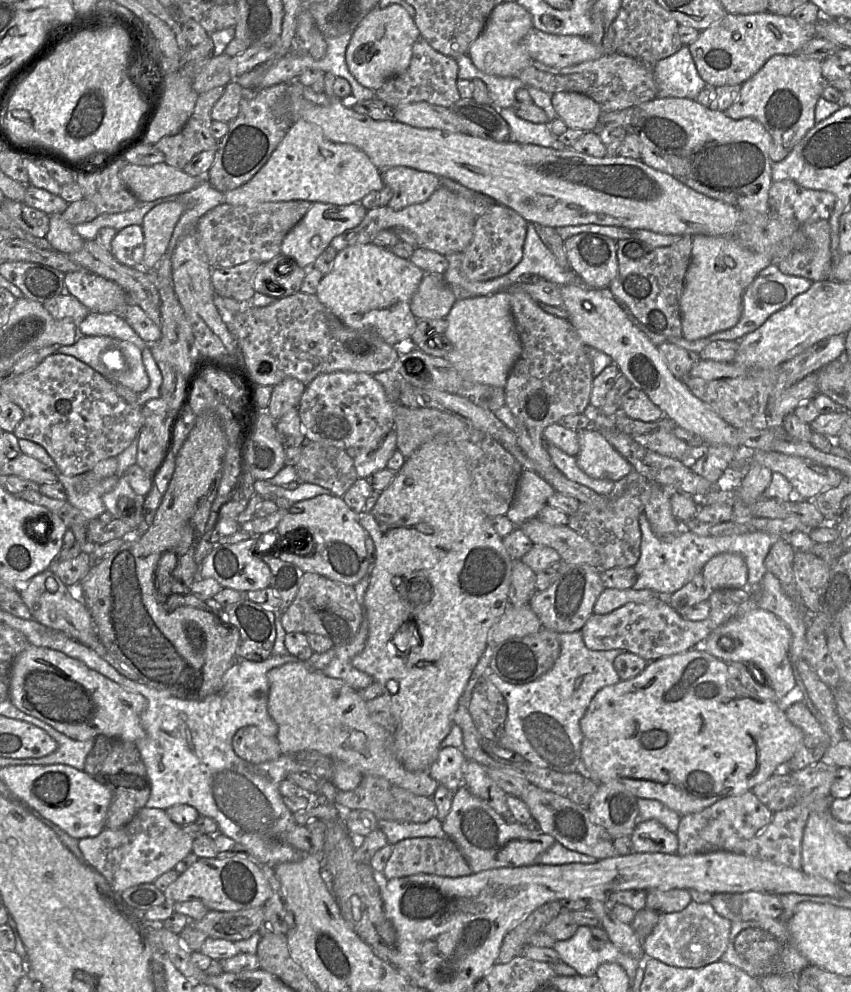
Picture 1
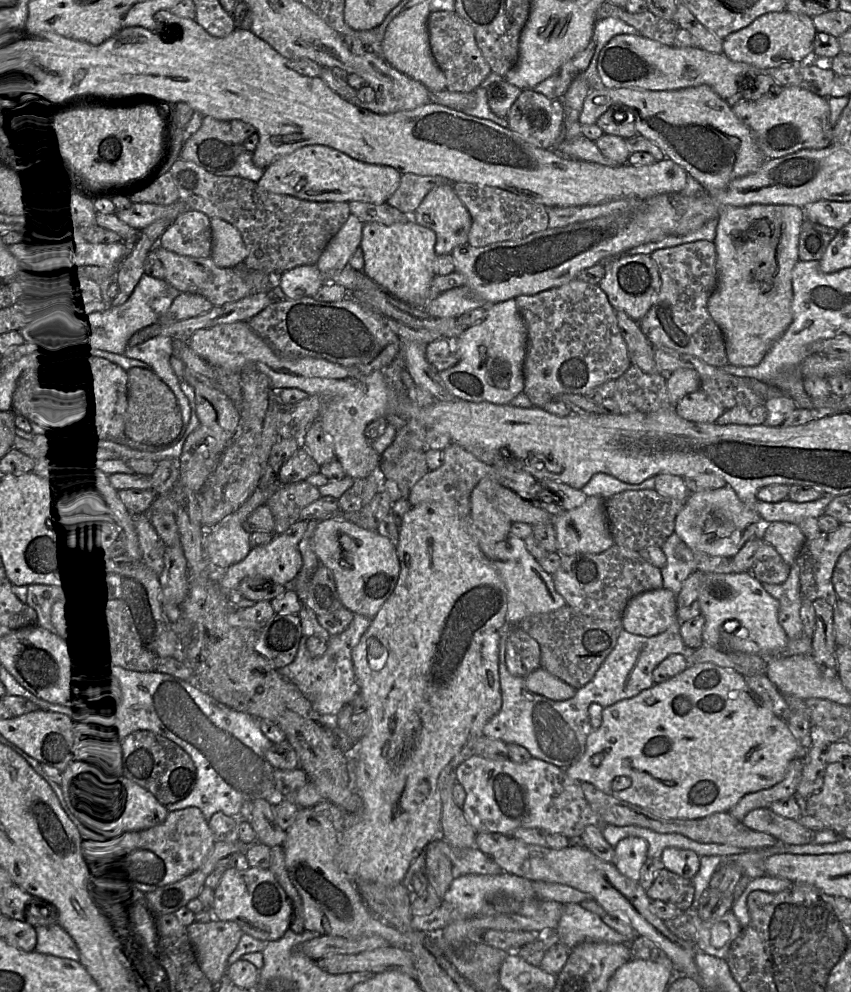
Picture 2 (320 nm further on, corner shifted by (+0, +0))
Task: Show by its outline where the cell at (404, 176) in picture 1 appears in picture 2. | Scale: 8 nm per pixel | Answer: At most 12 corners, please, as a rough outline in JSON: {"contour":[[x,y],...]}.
{"contour":[[451,183],[409,220],[435,232],[437,255],[467,244],[469,211]]}

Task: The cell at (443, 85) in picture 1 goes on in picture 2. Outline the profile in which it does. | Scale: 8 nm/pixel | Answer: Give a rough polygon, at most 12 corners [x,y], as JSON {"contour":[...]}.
{"contour":[[455,11],[428,17],[432,55],[452,92],[492,72]]}

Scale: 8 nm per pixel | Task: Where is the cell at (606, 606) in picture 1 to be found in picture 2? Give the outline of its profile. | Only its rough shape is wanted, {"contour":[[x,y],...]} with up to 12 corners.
{"contour":[[661,588],[635,596],[621,621],[651,637],[676,618],[676,595]]}

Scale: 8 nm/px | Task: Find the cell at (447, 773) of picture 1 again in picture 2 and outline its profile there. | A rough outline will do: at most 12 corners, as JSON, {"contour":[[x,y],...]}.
{"contour":[[532,757],[455,768],[477,833],[605,824],[582,781]]}

